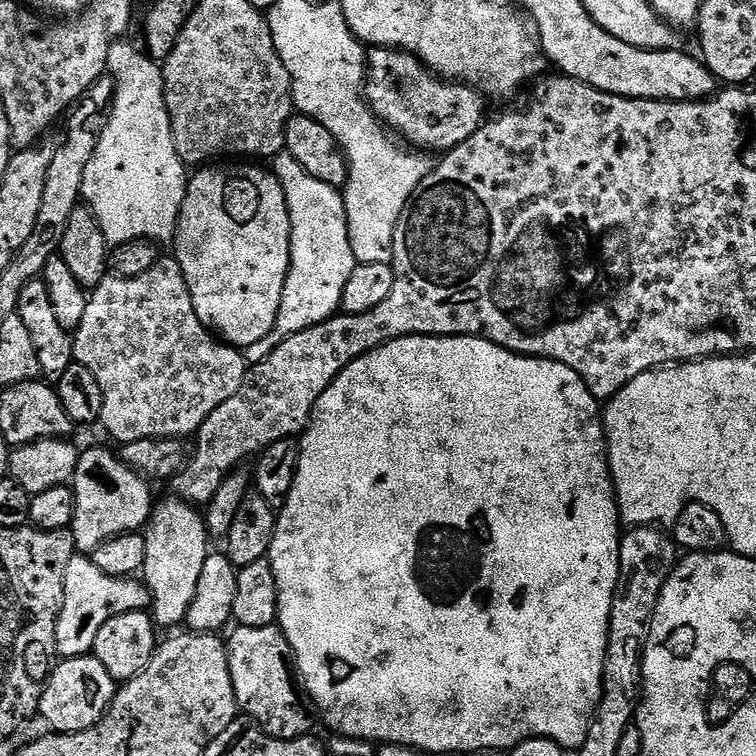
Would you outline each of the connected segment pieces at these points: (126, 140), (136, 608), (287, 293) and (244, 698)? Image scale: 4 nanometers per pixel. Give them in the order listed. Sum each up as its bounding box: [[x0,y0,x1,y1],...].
[[82,42,190,246],[56,554,152,660],[243,150,357,365],[226,626,313,740]]

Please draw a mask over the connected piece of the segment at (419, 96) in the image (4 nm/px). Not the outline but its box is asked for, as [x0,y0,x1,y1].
[366,47,486,154]

